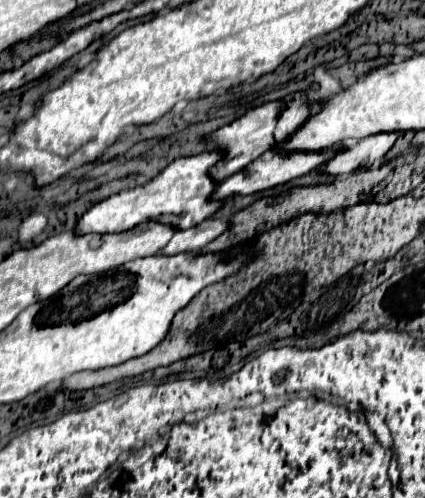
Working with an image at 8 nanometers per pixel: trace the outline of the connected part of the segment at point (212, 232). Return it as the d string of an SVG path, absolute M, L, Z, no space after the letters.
M212 217L192 229L176 231L168 247L164 247L164 255L176 255L176 253L190 253L190 251L200 251L206 247L212 239L222 235L228 229L228 219L222 217Z

